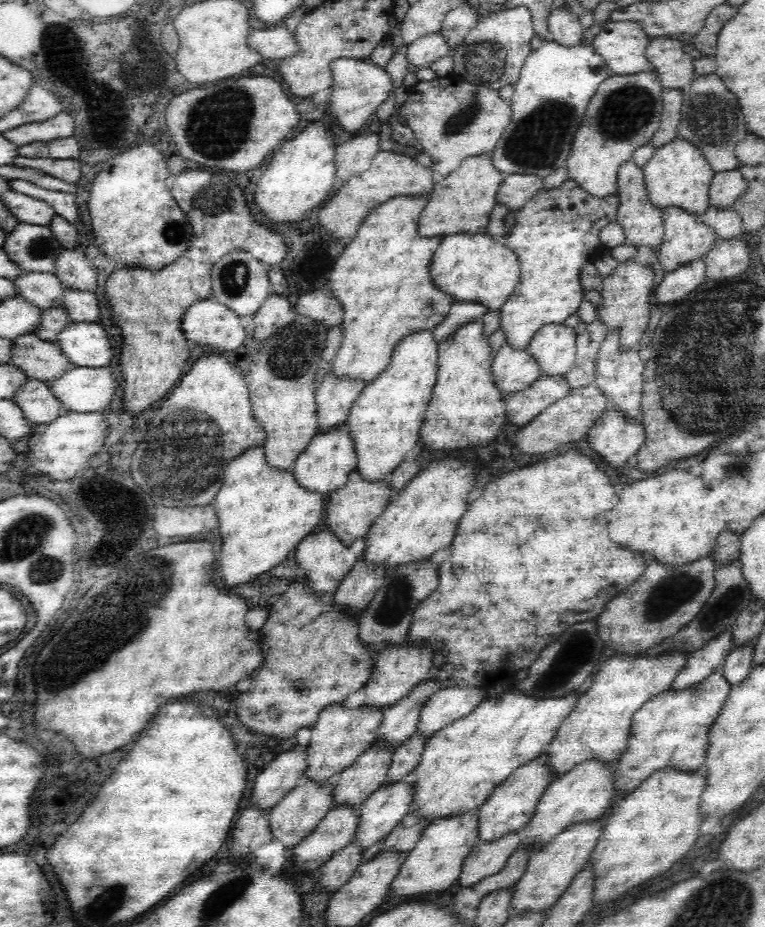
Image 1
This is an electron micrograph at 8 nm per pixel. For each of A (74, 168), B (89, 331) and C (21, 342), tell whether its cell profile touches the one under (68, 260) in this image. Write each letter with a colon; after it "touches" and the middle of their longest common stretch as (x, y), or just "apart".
A: apart
B: apart
C: apart

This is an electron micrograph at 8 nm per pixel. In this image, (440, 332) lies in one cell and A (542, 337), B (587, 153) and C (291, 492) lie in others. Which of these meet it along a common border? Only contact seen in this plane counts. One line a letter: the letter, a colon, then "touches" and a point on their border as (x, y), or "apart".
A: apart
B: apart
C: apart

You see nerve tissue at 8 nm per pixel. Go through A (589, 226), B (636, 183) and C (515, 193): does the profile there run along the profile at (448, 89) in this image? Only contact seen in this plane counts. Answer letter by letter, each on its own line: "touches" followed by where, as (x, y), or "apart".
A: apart
B: apart
C: apart

